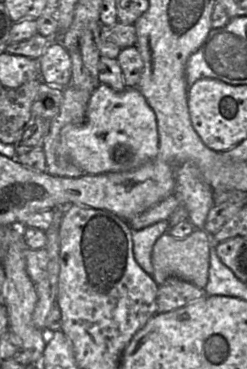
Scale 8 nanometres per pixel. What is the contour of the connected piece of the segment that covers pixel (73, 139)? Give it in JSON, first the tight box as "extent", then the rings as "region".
{"extent":[60,83,159,174],"region":[[[98,83],[91,92],[85,122],[66,125],[60,132],[62,154],[84,174],[131,171],[155,158],[159,136],[154,111],[137,88],[115,91]]]}

